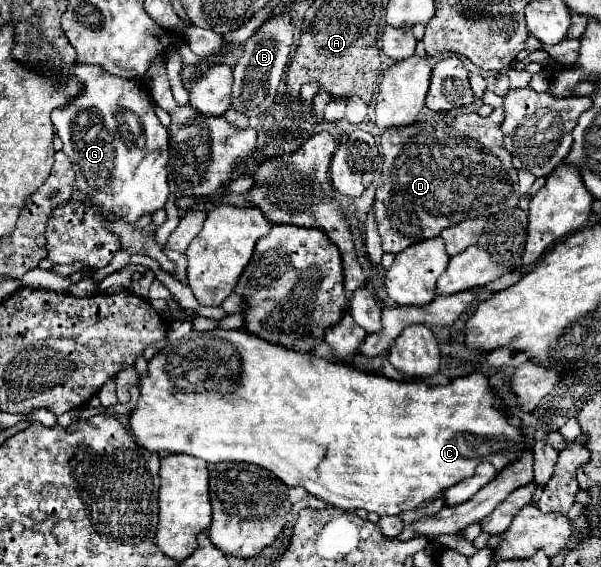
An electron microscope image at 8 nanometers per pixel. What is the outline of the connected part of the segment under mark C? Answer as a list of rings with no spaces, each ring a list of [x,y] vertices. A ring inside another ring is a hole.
[[[217,328],[211,332],[199,332],[195,338],[181,338],[181,340],[169,342],[159,354],[155,354],[147,362],[147,366],[149,366],[147,374],[139,382],[139,400],[129,414],[129,428],[127,428],[127,432],[141,448],[151,452],[165,450],[165,452],[189,454],[209,464],[217,464],[223,460],[257,464],[273,472],[287,486],[301,486],[315,498],[331,506],[337,506],[341,510],[363,508],[367,512],[377,512],[379,516],[401,514],[405,510],[413,510],[421,506],[427,500],[433,500],[453,484],[469,478],[475,472],[479,462],[489,462],[499,472],[507,464],[515,462],[525,450],[519,426],[509,424],[503,410],[493,408],[495,396],[489,388],[487,378],[479,372],[465,378],[455,378],[447,386],[427,386],[425,382],[397,382],[379,374],[369,374],[369,372],[351,368],[343,362],[317,358],[313,354],[295,354],[295,350],[283,350],[283,346],[271,346],[271,342],[263,342],[263,338],[255,338],[253,334],[247,334],[247,330],[241,330],[241,328],[239,330]]]

